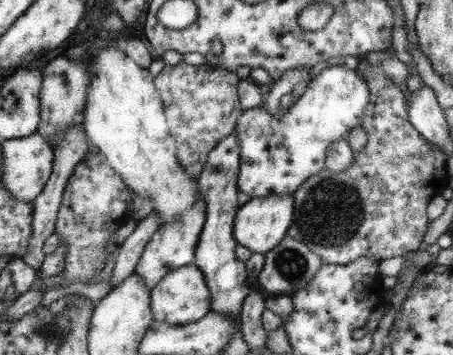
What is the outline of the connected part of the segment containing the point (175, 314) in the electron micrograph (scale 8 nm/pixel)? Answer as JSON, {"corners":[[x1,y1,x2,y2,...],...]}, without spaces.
{"corners":[[192,263,183,265,166,273,157,285,149,291,150,310,153,322,160,321,169,325,185,325,199,321,210,311,210,291,207,289,203,274]]}

